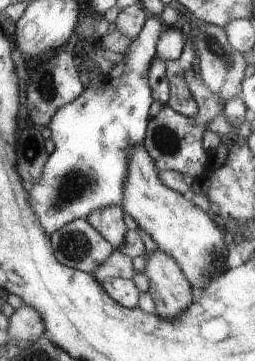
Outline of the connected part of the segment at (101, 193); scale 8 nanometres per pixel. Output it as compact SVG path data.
M151 16L145 22L144 28L133 39L130 48L124 52L124 72L116 80L110 79L102 88L85 87L85 92L80 94L72 104L62 106L54 118L50 120L47 128L56 145L55 150L49 155L44 165L44 174L40 182L34 182L34 186L28 189L28 198L34 210L34 216L38 218L46 234L51 235L62 226L78 218L86 218L94 210L102 210L108 206L118 206L125 198L124 186L128 176L130 154L128 150L132 146L138 146L144 142L146 128L149 128L150 106L154 102L152 90L148 84L148 70L157 54L157 42L160 34L166 26L159 17Z

